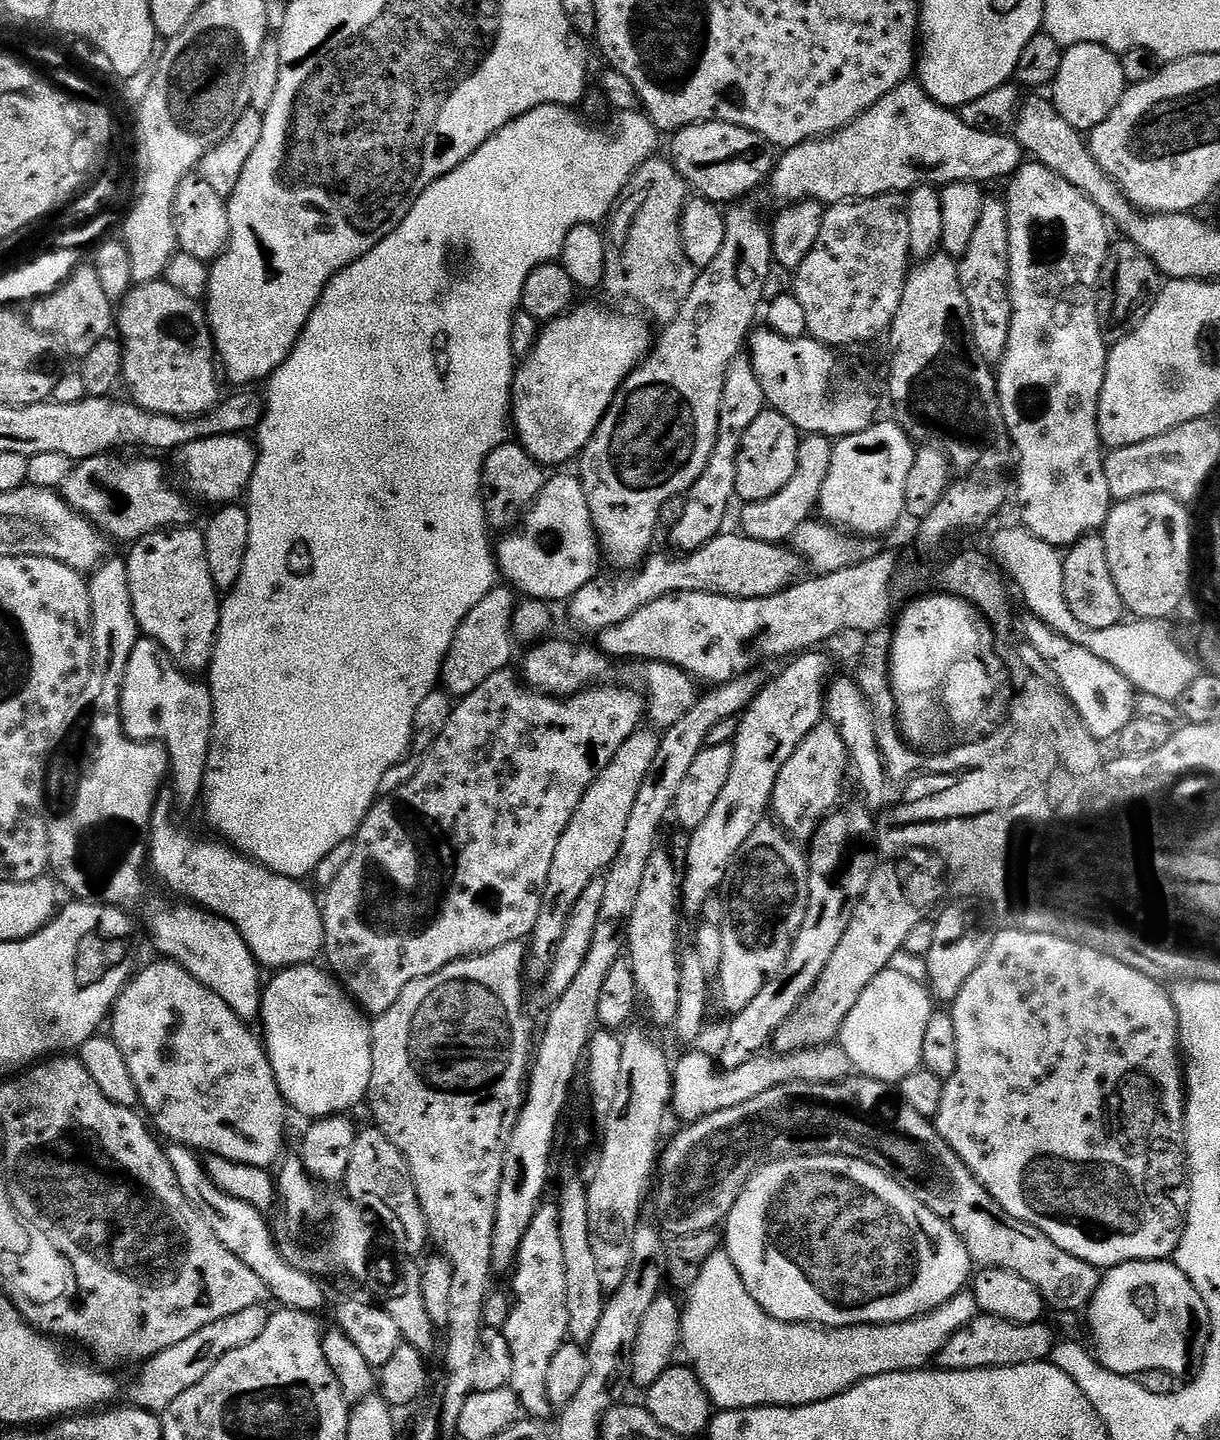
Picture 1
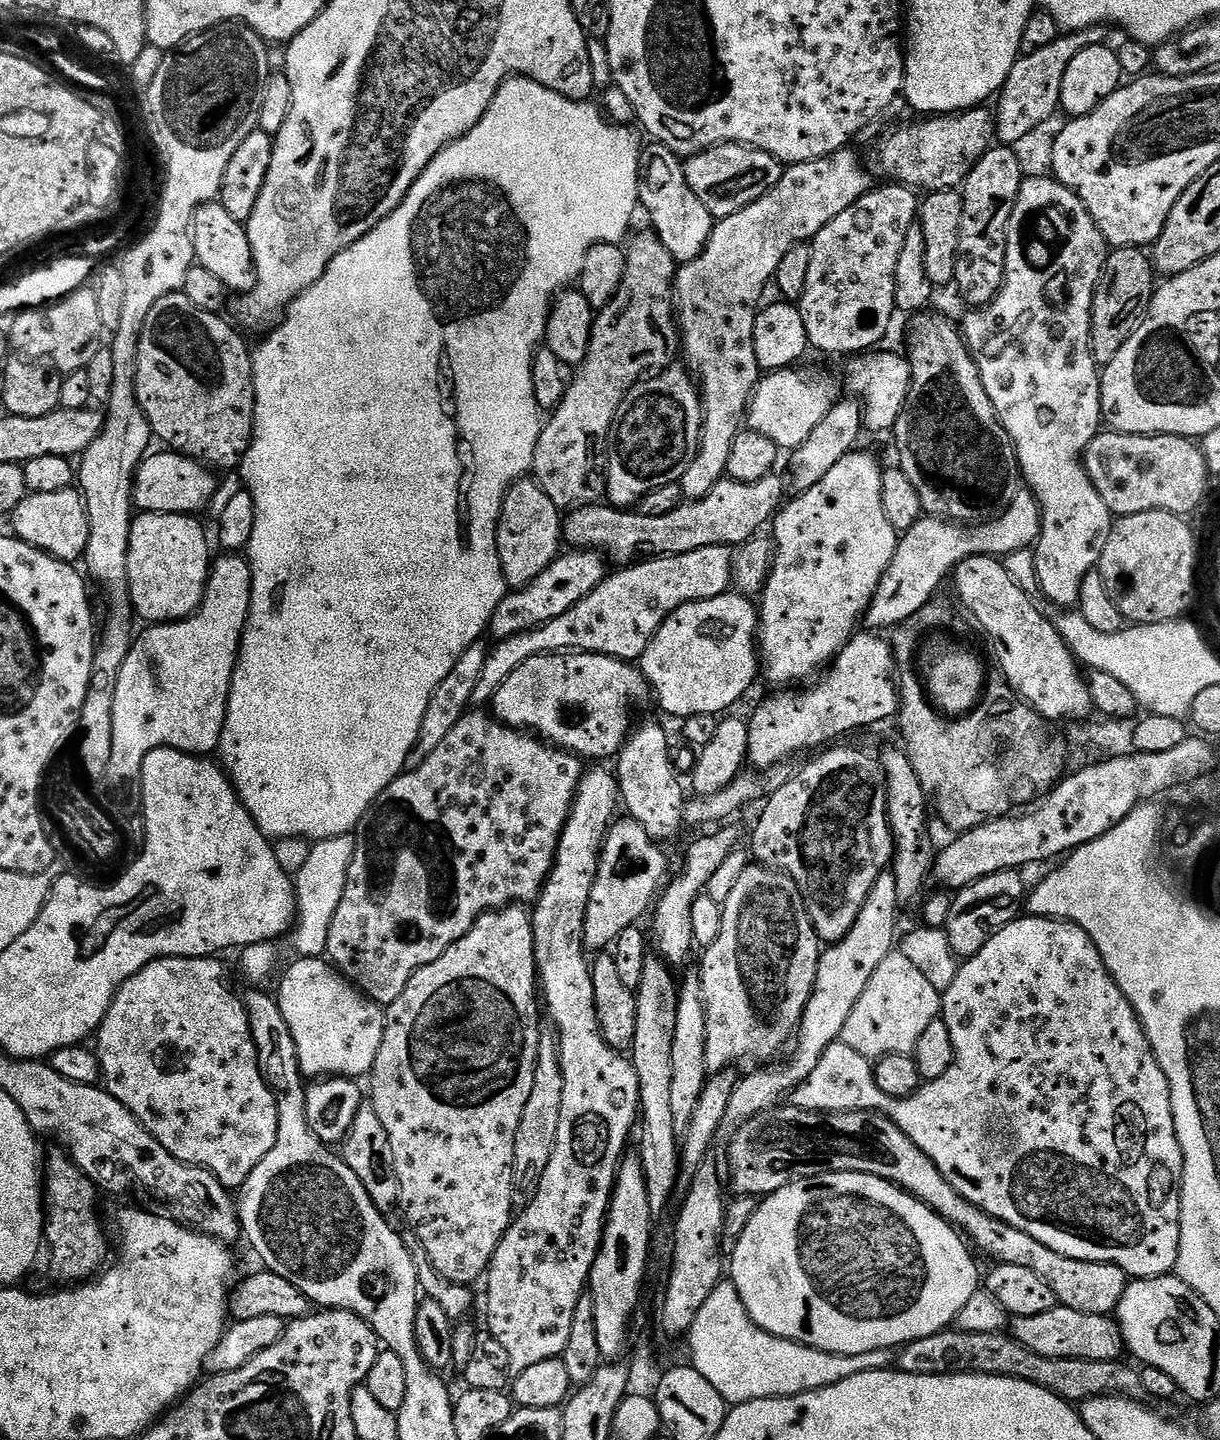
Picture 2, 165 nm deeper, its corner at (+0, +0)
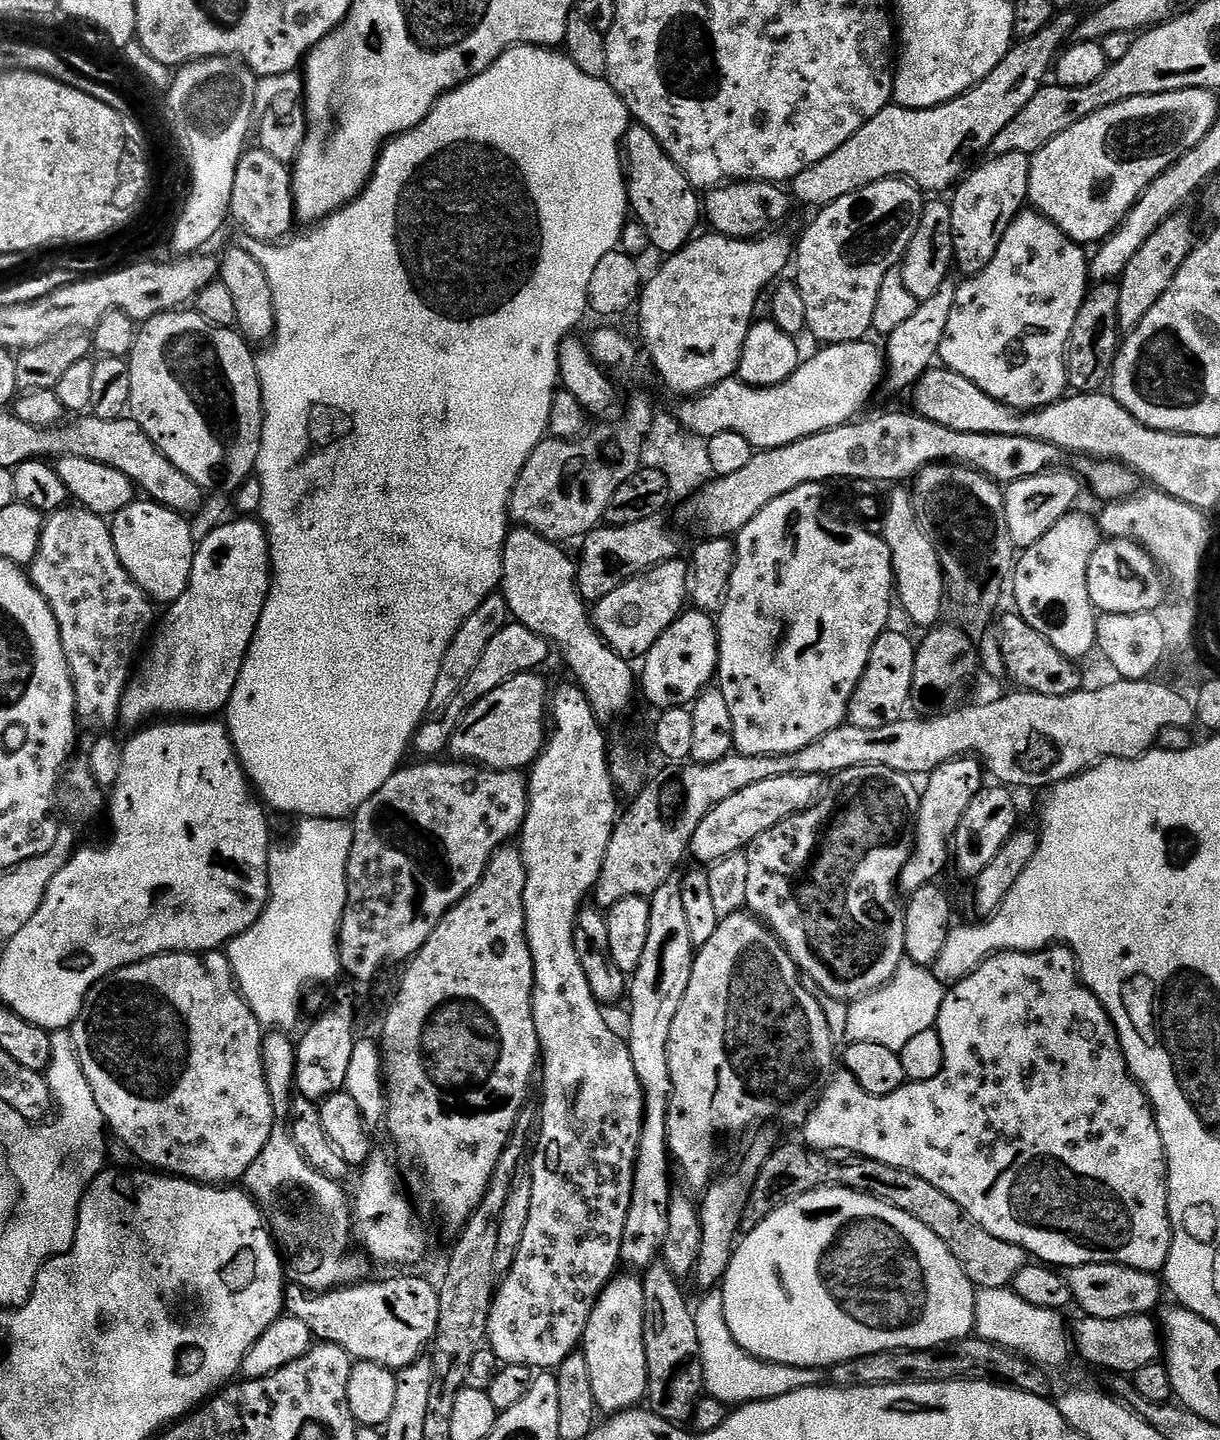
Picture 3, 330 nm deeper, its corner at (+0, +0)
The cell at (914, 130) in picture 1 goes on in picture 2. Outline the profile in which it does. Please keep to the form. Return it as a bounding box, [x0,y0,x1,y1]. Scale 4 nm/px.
[674,146,874,501]

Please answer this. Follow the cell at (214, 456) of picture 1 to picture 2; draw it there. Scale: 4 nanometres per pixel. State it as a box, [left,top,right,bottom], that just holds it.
[132,450,218,516]

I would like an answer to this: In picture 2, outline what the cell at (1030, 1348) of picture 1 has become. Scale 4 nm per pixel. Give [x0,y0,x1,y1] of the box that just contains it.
[1010,1306,1126,1360]

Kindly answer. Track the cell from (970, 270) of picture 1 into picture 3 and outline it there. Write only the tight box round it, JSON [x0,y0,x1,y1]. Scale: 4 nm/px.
[950,154,1033,274]

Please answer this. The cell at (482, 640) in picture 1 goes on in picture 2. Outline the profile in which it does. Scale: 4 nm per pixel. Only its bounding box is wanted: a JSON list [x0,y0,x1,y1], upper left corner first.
[490,550,610,641]

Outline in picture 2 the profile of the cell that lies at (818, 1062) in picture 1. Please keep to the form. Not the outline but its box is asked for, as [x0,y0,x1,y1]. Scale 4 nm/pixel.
[791,914,1184,1280]

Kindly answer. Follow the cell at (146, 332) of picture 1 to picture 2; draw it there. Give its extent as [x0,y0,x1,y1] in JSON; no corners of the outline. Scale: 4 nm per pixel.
[136,291,256,470]

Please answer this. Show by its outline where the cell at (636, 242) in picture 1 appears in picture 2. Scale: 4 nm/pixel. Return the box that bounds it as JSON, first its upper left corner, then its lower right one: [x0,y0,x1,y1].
[532,230,681,510]

